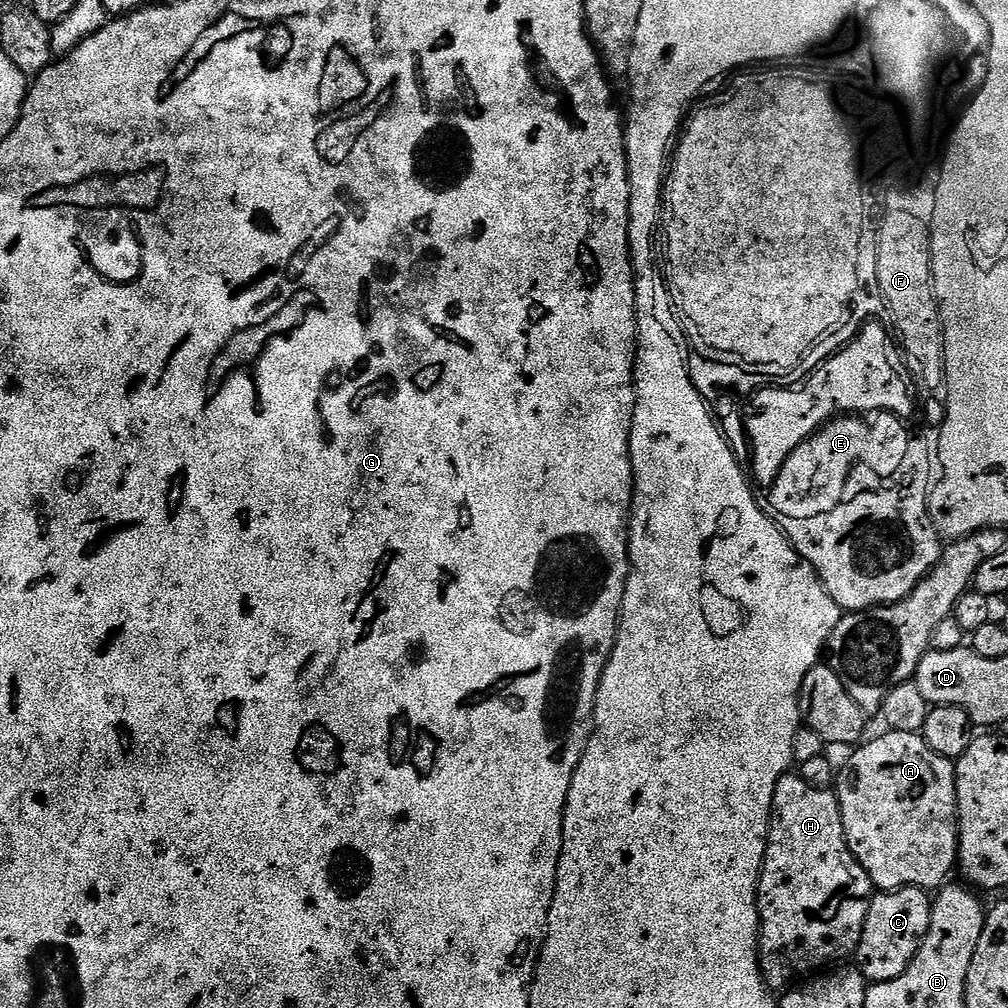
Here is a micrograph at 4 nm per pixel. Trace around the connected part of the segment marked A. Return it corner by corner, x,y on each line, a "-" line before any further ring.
884,730
881,736
870,740
861,743
848,764
841,763
836,773
834,791
840,803
844,841
872,879
873,889
885,892
895,888
939,889
958,864
955,763
930,750
918,732

